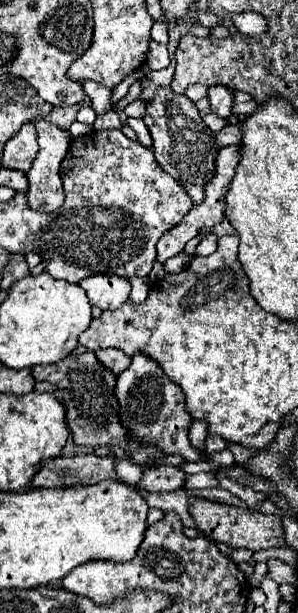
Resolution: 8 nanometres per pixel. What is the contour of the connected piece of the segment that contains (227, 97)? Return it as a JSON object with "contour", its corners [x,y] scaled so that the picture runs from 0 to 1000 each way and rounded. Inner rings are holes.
{"contour":[[[715,139],[701,142],[701,175],[715,184],[728,184],[748,194],[768,194],[775,188],[775,171],[782,171],[782,148],[775,145],[748,145],[742,139]]]}

